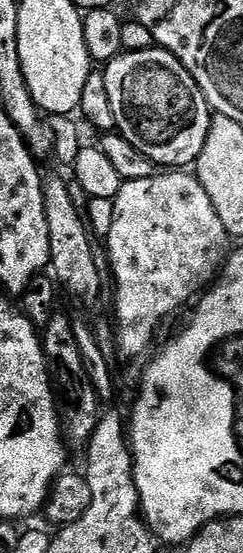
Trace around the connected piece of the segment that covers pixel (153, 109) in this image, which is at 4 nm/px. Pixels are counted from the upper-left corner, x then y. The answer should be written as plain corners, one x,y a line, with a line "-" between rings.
158,46
149,50
141,50
140,52
123,52
118,58
106,64
103,77
105,78
105,90
109,94
109,102
113,106
115,128
119,135
125,138
125,142
129,142
129,146
141,150
141,154
145,154
145,158
149,158
152,164
163,170
183,170
188,166
194,165
195,161
199,159
201,150
205,146
205,138
209,134
209,126
211,125
213,113
210,106
207,105
207,99
203,97
203,91
199,89
197,82
189,74
189,70
185,70
185,66
181,66
181,62
176,56

